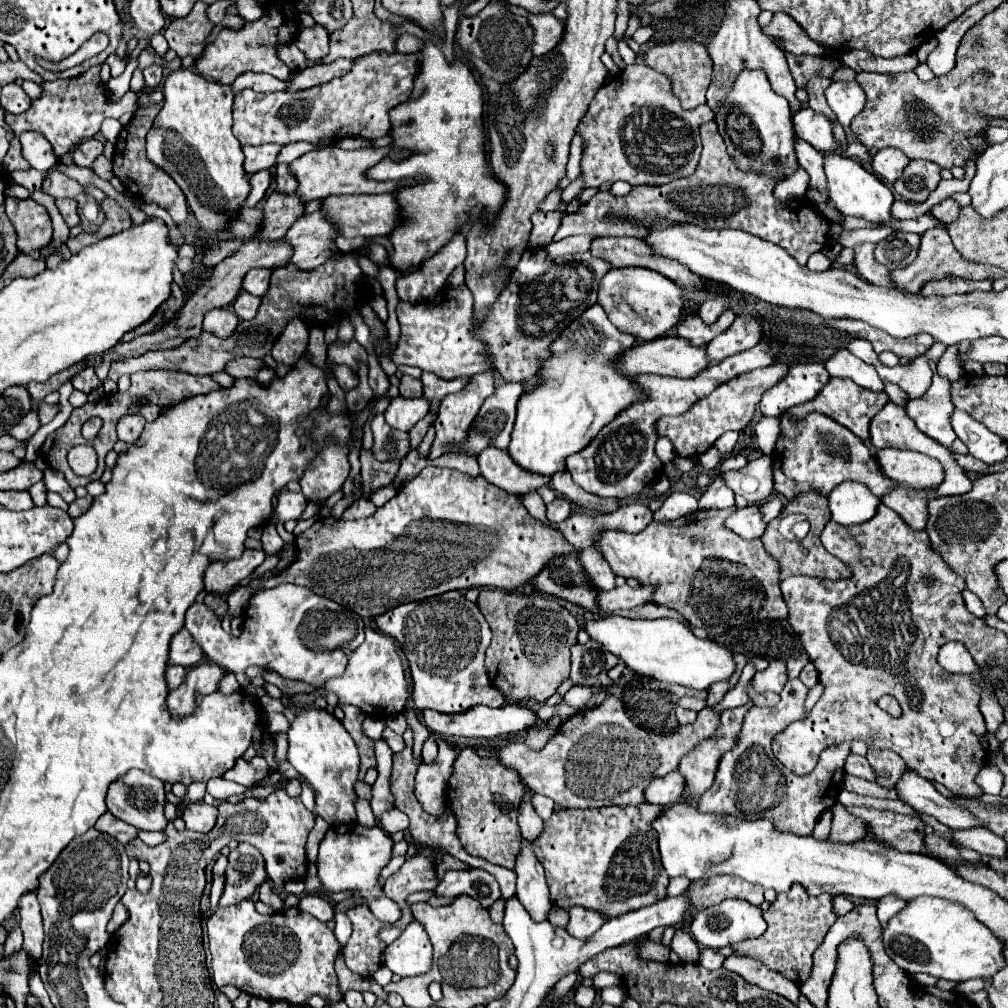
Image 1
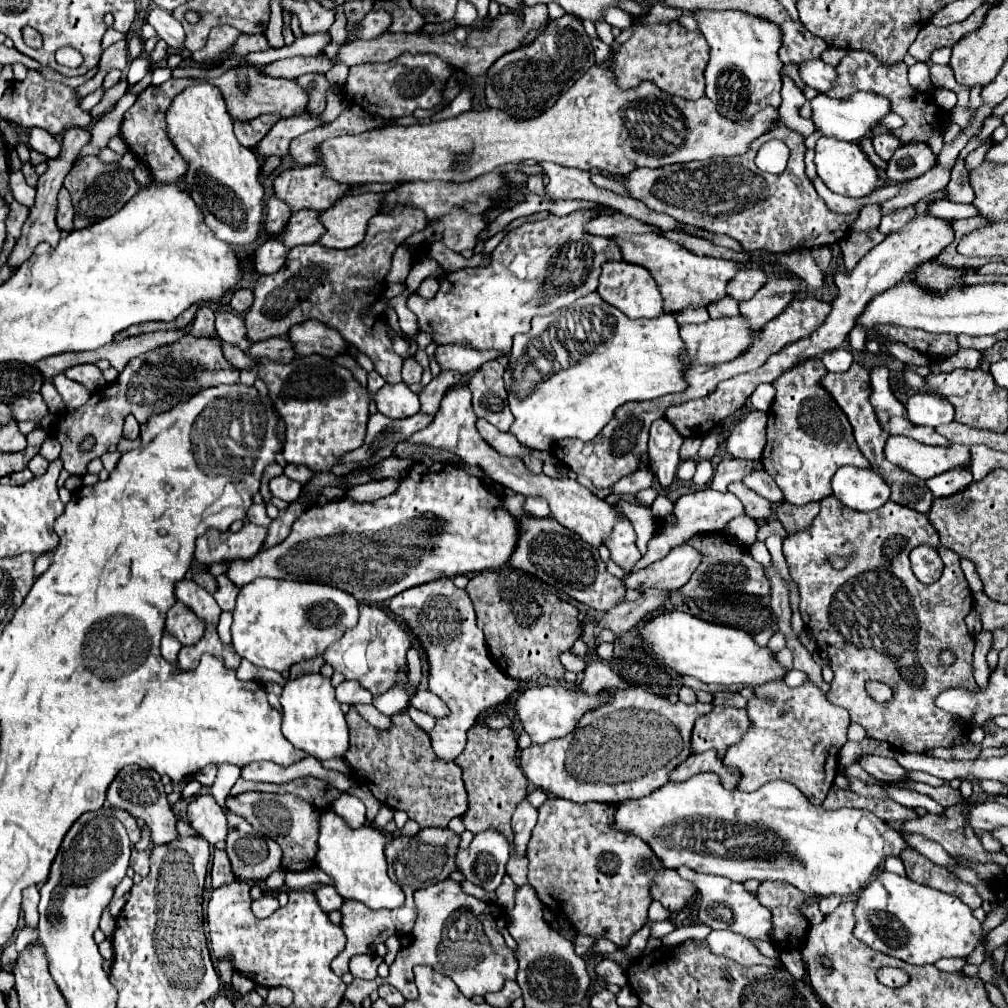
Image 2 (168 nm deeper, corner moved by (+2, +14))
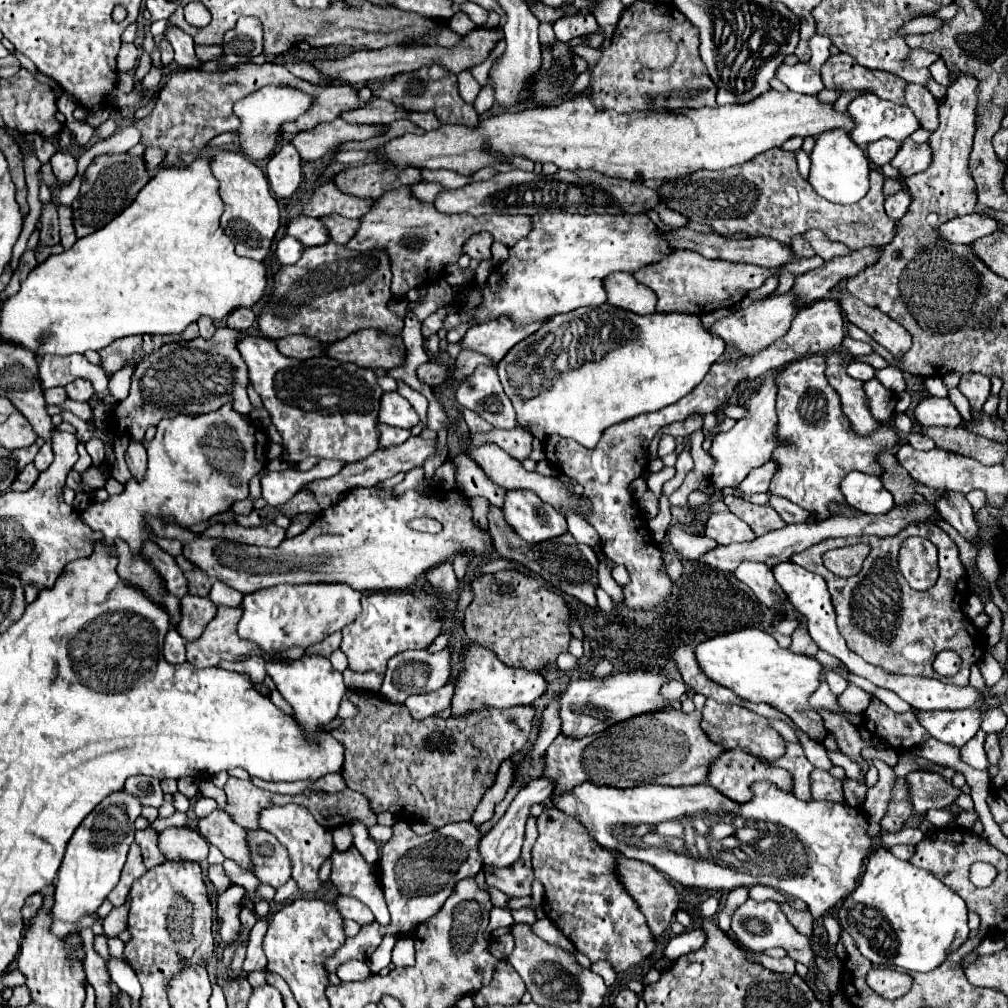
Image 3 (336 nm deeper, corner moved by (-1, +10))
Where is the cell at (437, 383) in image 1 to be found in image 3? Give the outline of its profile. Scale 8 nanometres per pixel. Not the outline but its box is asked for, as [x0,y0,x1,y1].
[458,318,542,366]

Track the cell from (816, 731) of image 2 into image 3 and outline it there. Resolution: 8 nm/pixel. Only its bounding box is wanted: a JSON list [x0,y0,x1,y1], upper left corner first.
[762,740,814,802]

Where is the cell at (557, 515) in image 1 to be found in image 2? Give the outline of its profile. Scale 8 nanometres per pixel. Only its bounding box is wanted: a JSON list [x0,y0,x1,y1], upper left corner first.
[523,498,551,518]

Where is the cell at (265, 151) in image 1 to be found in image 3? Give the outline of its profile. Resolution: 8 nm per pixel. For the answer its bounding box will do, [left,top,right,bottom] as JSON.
[290,118,380,160]

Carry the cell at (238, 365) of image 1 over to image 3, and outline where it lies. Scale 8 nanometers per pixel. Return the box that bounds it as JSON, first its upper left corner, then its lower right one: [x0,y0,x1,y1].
[276,336,322,360]

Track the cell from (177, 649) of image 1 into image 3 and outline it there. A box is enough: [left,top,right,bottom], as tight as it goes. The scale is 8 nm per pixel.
[176,594,216,642]

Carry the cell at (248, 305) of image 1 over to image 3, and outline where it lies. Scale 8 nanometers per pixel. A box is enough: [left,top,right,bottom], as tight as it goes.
[226,308,256,330]

